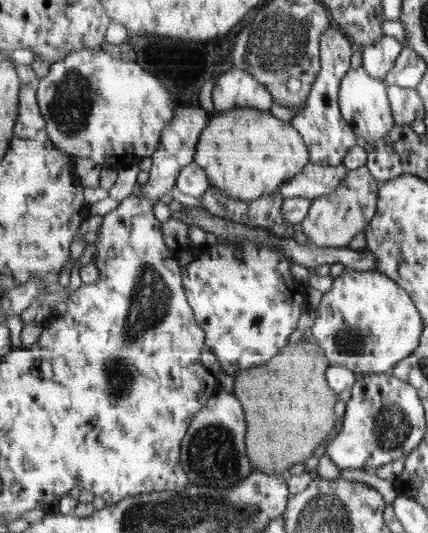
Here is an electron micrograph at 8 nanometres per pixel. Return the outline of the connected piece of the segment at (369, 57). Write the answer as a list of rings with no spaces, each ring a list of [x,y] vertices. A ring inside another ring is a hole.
[[[384,35],[373,45],[362,48],[362,66],[372,77],[384,81],[386,74],[394,68],[394,62],[404,47],[398,38]]]

